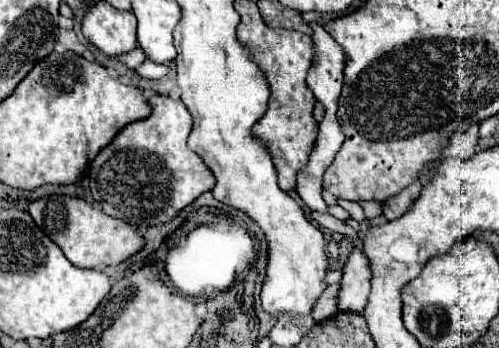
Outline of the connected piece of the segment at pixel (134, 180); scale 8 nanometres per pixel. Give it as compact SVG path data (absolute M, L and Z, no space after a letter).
M153 95L149 103L151 115L125 127L89 167L93 199L103 203L107 215L123 219L133 227L171 221L183 207L215 185L213 171L187 147L193 119L181 99Z

